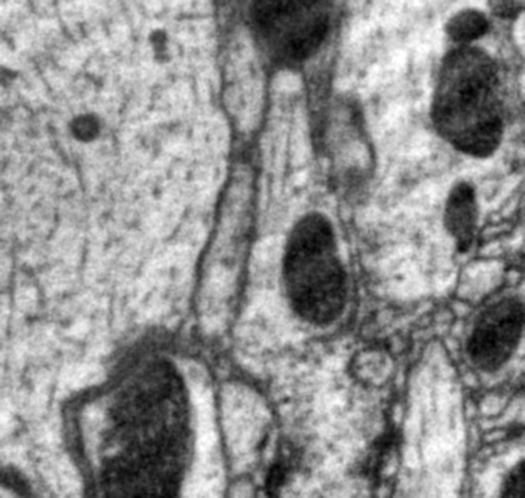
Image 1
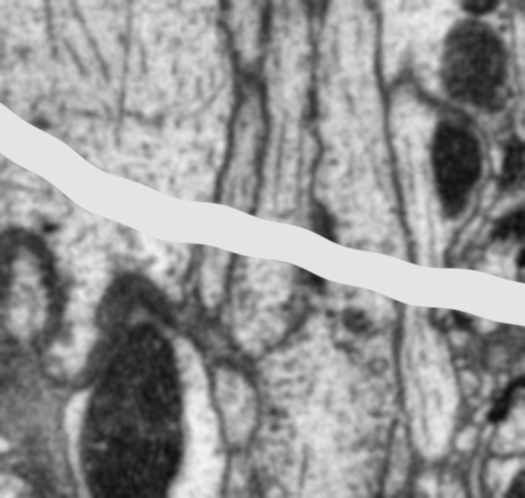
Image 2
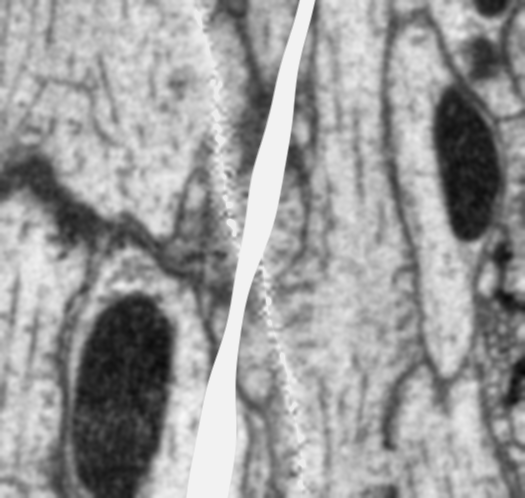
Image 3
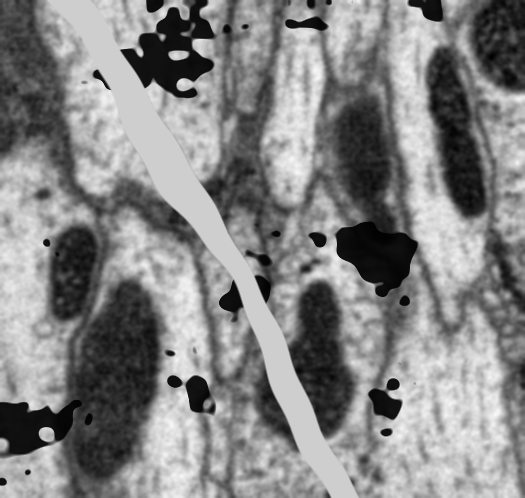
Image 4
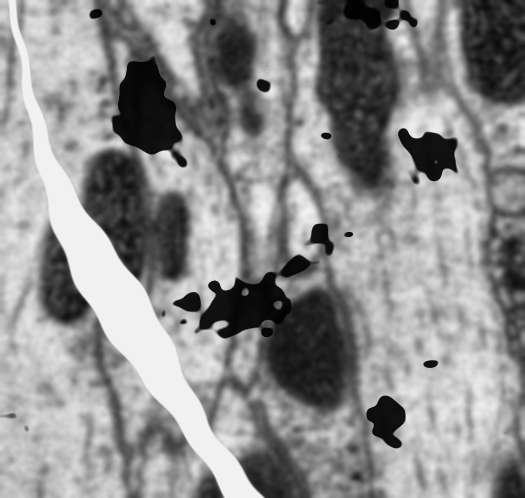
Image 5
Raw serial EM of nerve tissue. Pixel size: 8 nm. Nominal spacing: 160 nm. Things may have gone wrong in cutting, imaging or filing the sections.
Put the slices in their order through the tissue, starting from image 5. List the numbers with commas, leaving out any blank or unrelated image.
5, 4, 3, 2, 1

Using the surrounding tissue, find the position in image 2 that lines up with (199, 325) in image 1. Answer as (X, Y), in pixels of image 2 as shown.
(193, 340)

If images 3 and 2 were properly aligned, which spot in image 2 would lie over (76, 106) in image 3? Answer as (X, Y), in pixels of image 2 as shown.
(93, 86)

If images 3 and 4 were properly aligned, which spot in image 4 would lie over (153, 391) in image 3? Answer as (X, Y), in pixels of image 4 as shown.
(149, 397)

